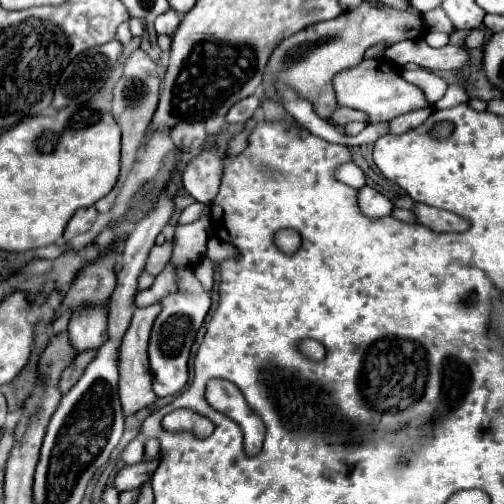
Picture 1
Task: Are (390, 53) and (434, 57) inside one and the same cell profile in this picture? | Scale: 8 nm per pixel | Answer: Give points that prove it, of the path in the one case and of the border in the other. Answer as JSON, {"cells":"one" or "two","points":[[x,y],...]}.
{"cells":"one","points":[[412,53]]}

